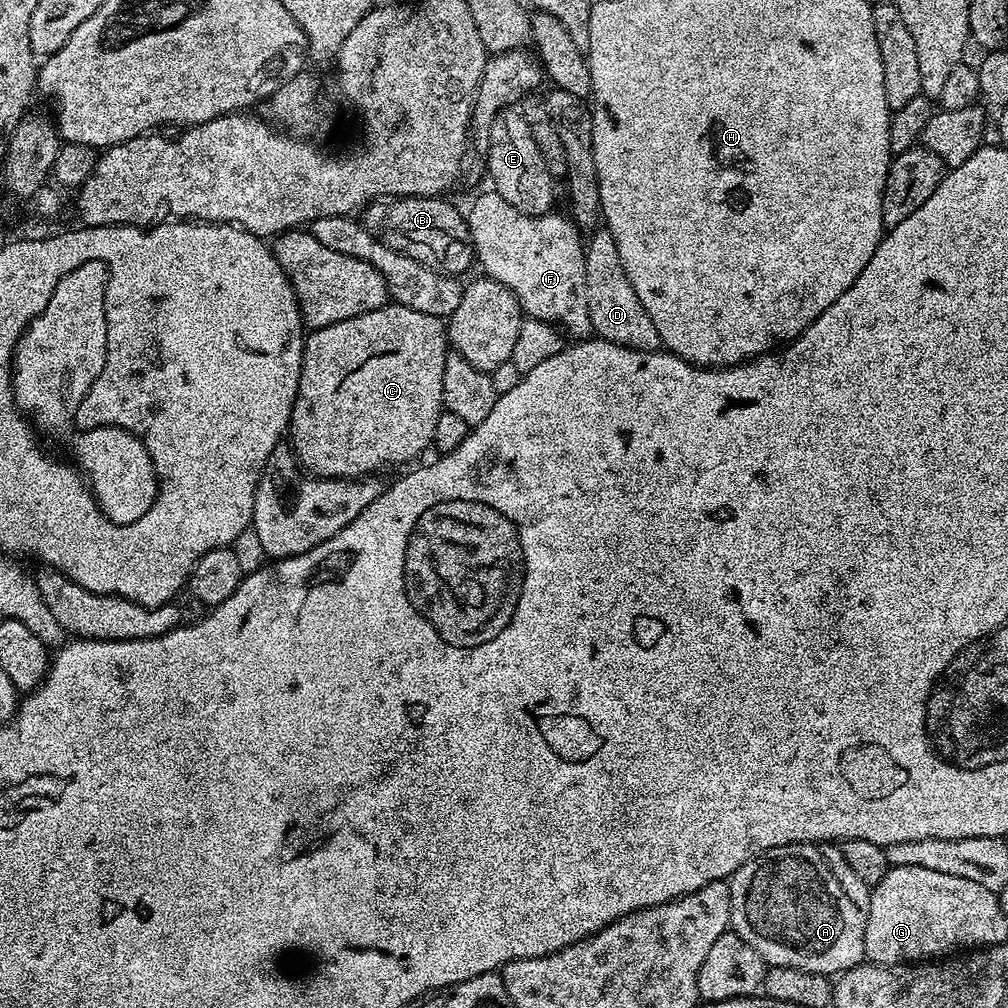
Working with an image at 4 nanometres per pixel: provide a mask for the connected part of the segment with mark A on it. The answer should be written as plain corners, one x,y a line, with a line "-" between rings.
810,842
807,844
787,844
766,850
762,854
752,857
742,866
738,866
738,870
734,870
734,874
728,880
728,889
730,890
730,914
732,915
731,931
740,936
742,942
746,942
754,950
758,950
765,965
774,968
790,966
803,972
813,972
832,978
854,966
865,963
864,939
866,938
866,918
870,910
870,898
868,897
870,888
869,885
862,882
862,878
858,878
858,874
854,874
854,870
850,870
850,866
846,866
846,858
835,843
824,842
819,846

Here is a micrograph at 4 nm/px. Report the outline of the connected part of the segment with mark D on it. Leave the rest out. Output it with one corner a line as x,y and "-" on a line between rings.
597,227
587,237
584,250
584,269
586,270
586,298
590,310
593,333
599,339
609,340
618,346
641,348
644,352
655,352
661,347
658,329
650,322
646,306
634,294
634,286
618,258
618,242
609,234
607,227

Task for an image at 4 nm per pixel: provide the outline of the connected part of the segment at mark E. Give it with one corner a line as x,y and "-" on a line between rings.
515,107
504,108
496,114
488,131
488,176
492,179
491,187
514,210
522,210
522,214
545,216
553,211
556,200
554,178
538,151
534,142
534,134
530,134
530,126
526,126
522,114

